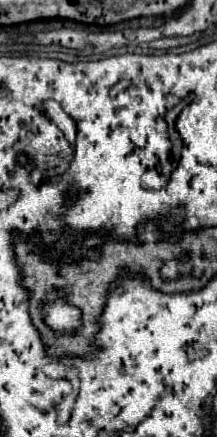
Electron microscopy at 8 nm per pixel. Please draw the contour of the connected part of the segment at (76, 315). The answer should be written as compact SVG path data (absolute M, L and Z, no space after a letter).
M55 301L55 303L45 303L43 309L47 311L47 325L53 329L61 331L75 331L81 325L81 313L79 309L71 307L67 301Z

